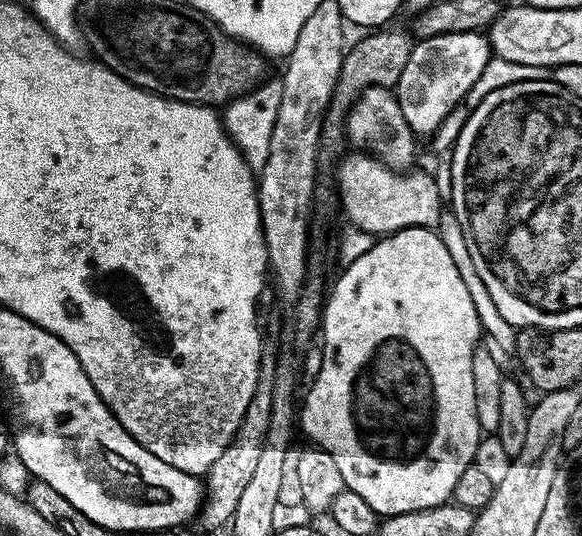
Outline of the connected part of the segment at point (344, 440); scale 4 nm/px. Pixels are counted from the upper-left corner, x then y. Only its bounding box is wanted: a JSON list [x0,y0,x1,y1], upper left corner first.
[299,228,483,518]

